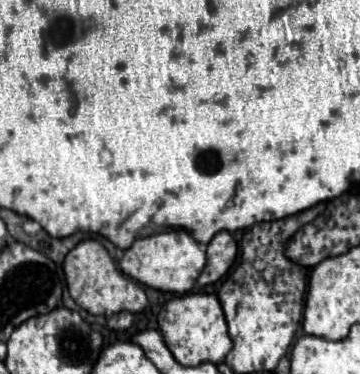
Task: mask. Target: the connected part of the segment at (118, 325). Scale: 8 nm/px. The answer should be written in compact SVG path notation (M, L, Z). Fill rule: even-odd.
M119 312L109 318L107 326L114 331L127 331L134 324L135 316L131 312Z

